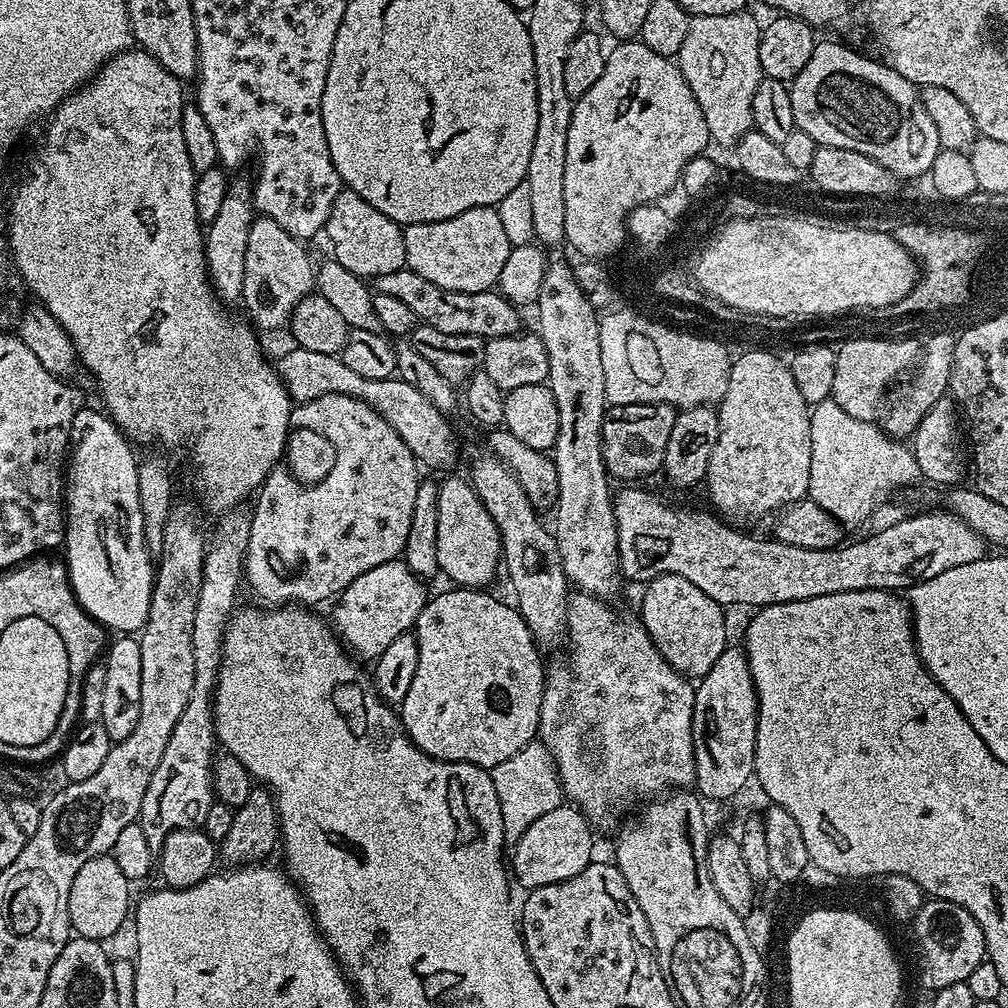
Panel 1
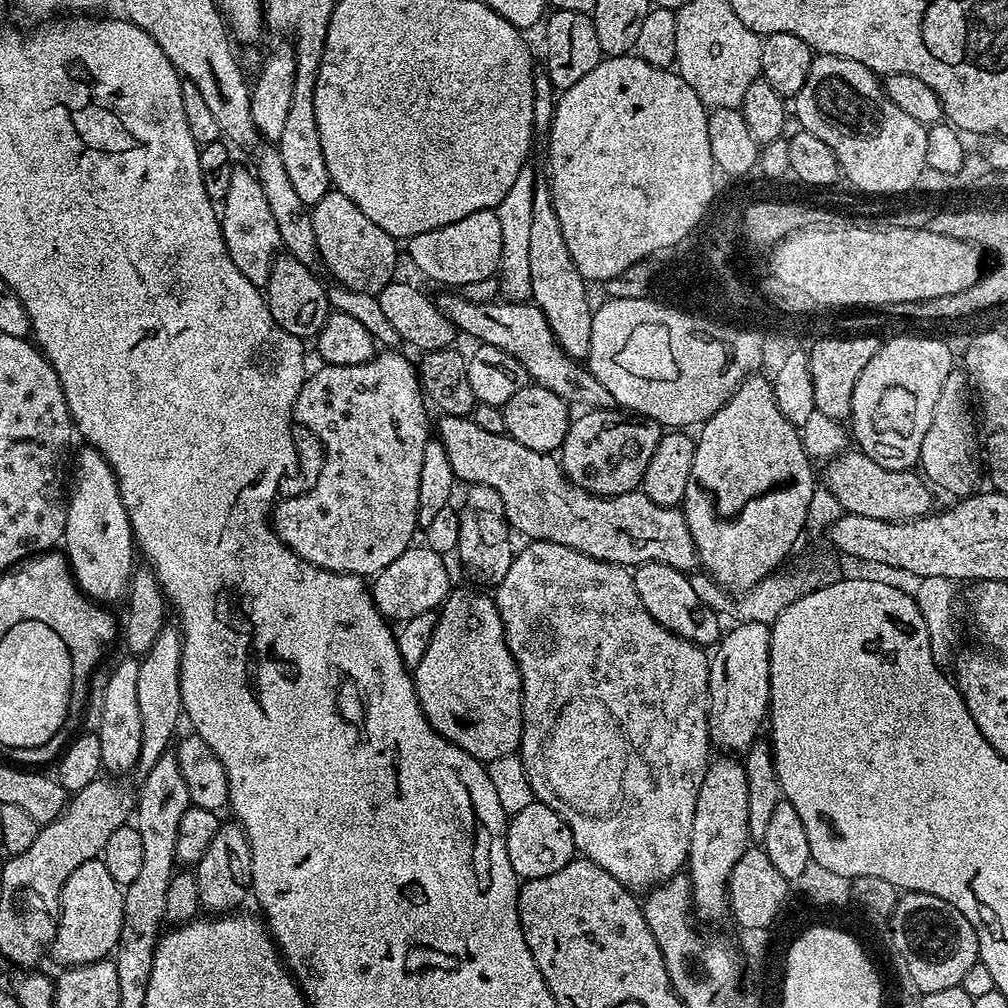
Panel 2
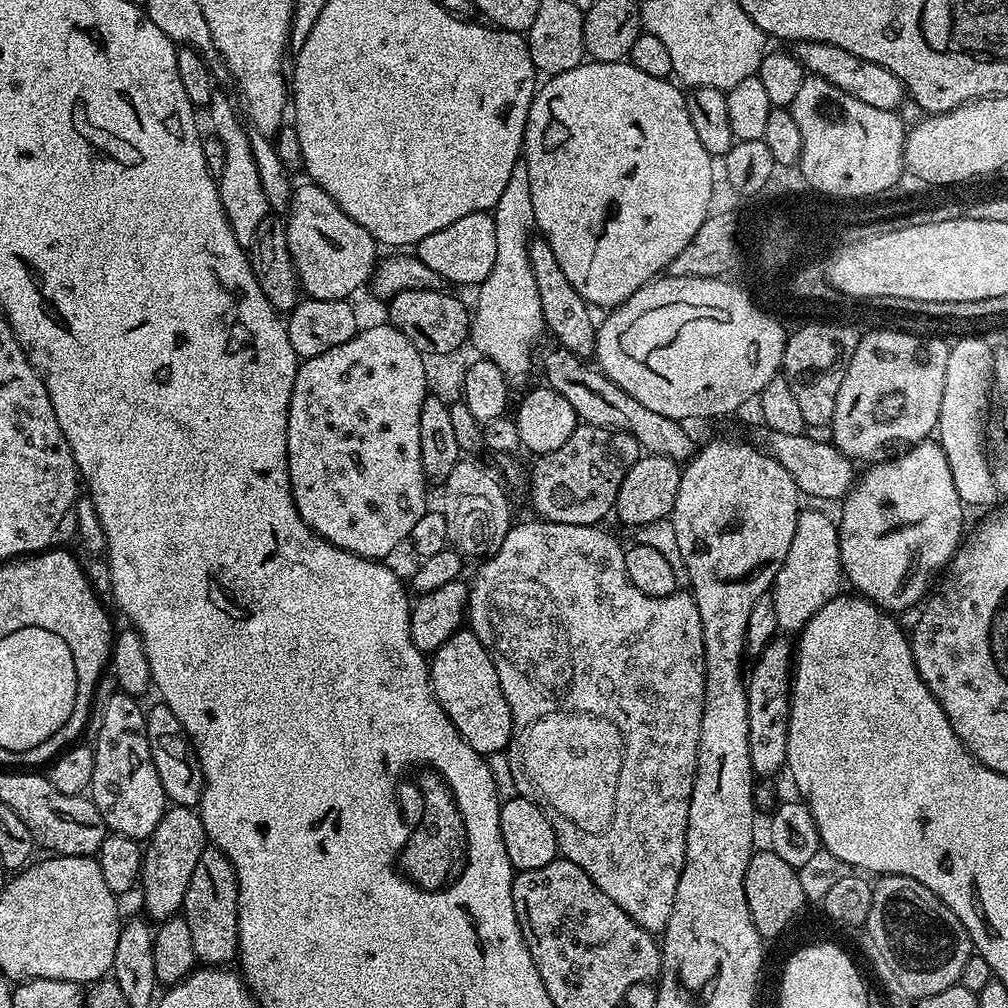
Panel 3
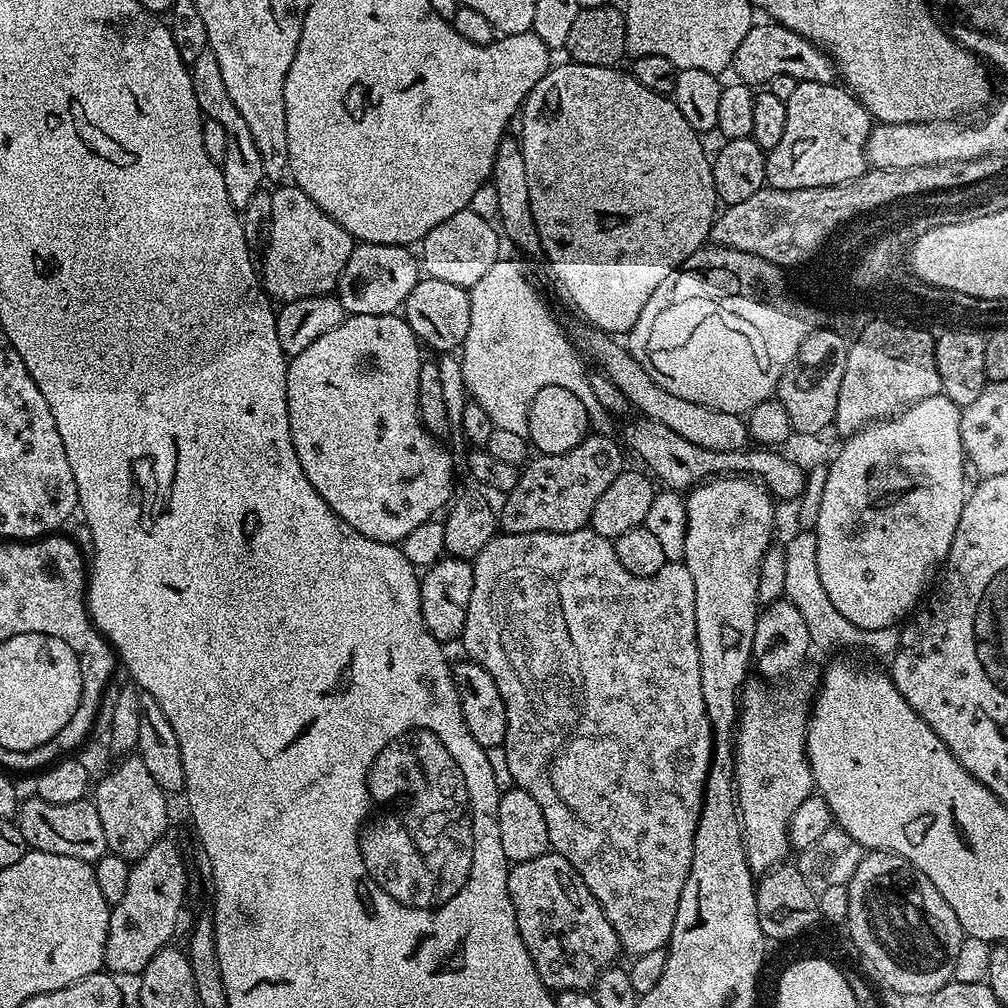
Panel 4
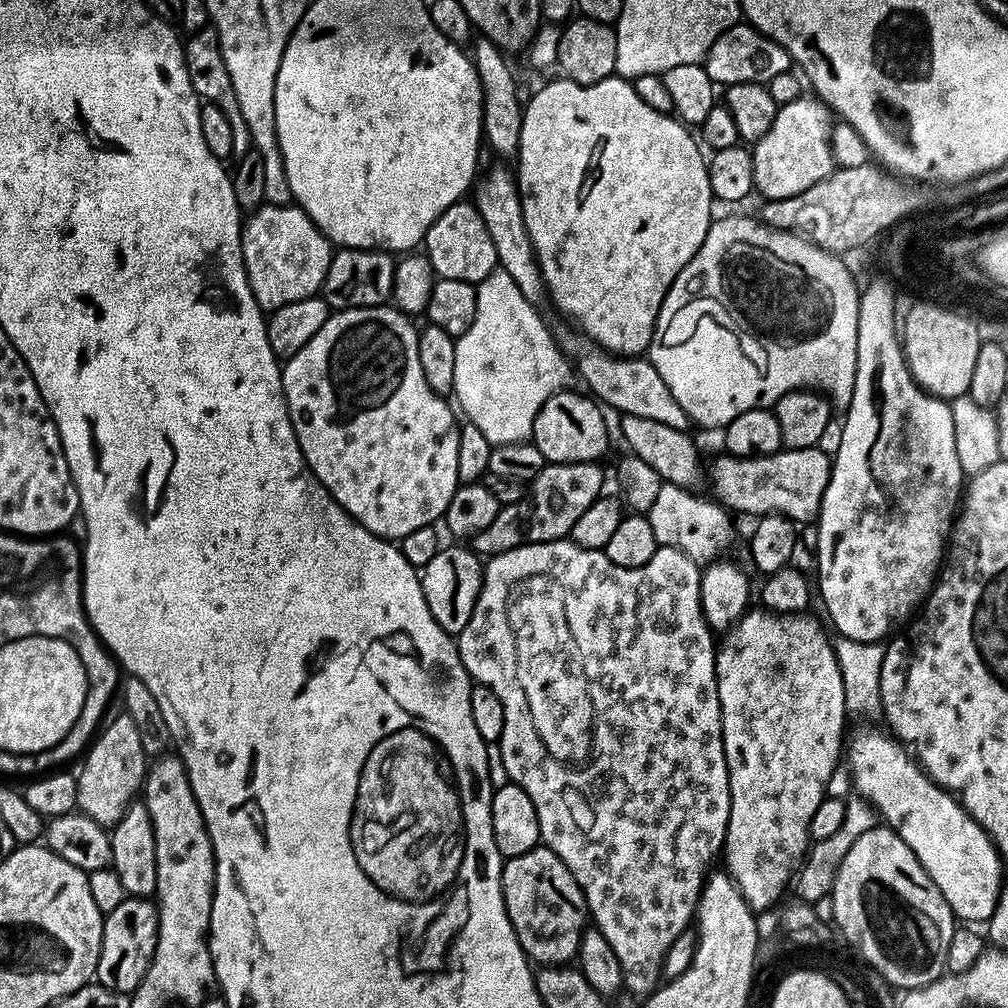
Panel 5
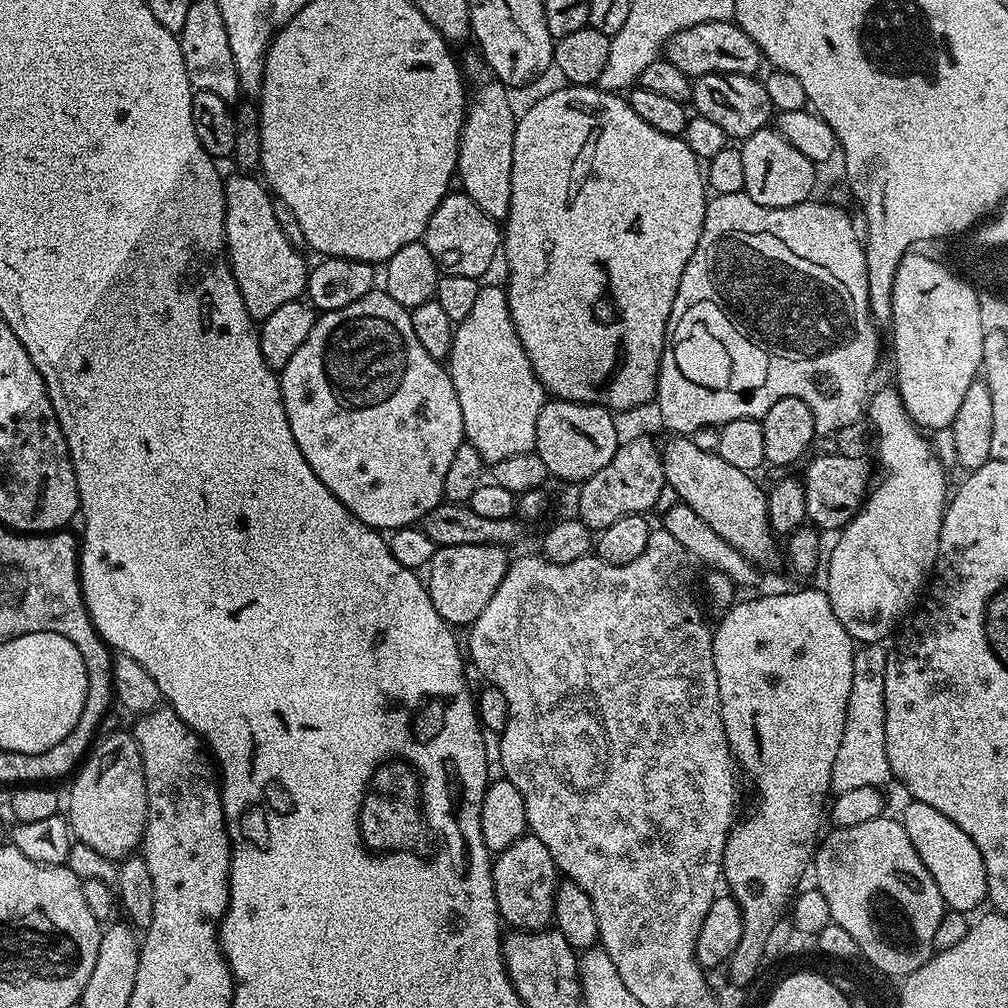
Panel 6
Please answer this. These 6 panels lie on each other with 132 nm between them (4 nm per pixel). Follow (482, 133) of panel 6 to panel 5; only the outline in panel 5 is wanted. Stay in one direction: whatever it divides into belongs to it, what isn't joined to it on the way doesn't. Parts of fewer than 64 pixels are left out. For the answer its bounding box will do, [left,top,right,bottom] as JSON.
[474,167,549,306]

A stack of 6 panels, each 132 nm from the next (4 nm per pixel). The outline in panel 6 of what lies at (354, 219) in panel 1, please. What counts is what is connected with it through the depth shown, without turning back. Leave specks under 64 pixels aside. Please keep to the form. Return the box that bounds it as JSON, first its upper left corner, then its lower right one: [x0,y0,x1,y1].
[224,175,310,322]

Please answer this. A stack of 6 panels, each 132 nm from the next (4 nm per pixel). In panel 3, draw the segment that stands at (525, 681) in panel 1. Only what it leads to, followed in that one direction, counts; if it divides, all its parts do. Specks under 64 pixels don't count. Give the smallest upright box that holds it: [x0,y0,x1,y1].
[430,630,512,758]

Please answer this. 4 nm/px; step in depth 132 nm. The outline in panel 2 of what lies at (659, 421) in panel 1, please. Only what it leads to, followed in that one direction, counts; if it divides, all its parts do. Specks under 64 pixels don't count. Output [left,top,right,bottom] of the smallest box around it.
[558,408,662,496]

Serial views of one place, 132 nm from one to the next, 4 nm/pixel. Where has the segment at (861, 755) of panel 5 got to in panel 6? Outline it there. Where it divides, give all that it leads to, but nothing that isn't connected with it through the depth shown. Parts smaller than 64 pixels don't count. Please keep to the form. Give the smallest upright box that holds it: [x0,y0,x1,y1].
[902,803,988,914]

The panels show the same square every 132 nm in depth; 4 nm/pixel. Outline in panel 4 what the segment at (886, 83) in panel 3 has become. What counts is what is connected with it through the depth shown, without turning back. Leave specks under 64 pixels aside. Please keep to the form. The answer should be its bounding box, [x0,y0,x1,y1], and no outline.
[731,22,838,86]

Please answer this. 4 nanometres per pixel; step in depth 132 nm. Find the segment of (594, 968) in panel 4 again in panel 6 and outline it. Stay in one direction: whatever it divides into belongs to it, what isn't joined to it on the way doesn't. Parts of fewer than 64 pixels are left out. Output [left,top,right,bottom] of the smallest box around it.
[492,834,558,930]

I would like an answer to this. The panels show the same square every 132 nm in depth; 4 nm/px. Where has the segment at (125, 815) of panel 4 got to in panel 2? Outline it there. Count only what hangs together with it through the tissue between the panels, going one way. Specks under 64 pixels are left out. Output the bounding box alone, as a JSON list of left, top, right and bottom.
[98,658,142,774]

